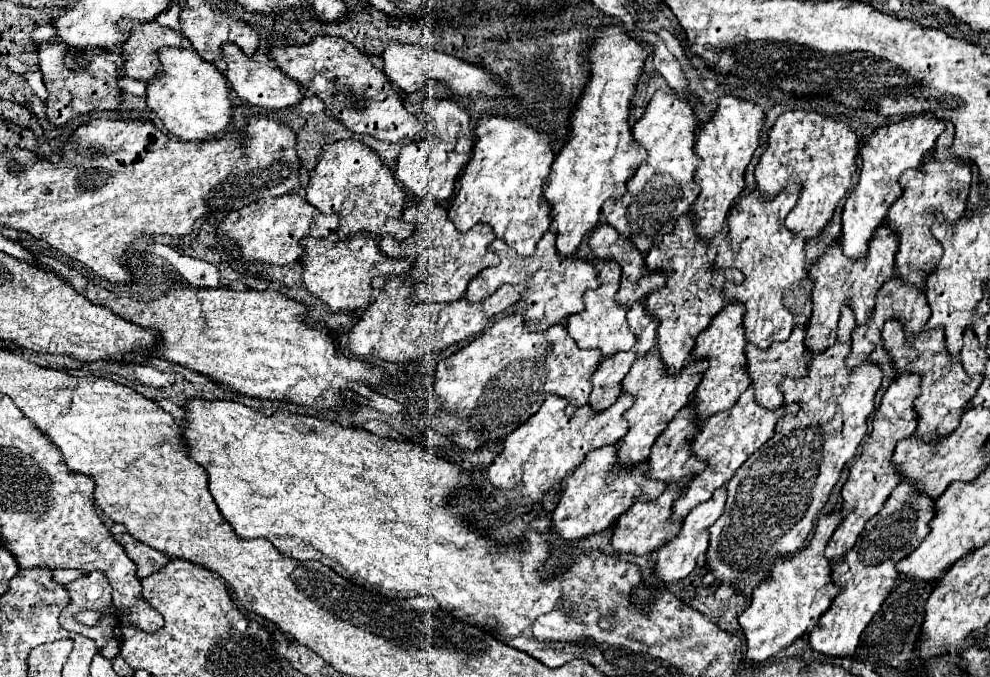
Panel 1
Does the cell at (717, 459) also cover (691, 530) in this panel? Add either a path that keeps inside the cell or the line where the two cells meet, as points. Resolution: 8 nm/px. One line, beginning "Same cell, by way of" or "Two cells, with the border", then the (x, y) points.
Two cells, with the border (683, 520), (696, 505), (709, 501), (710, 497), (719, 488), (726, 486)

